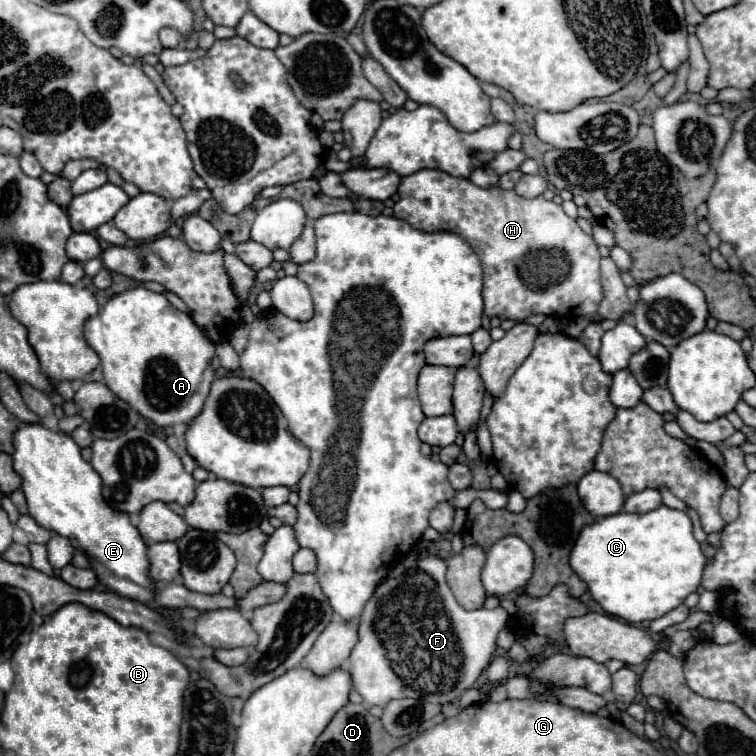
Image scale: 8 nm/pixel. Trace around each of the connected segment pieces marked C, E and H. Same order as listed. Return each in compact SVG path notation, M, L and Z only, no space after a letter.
M661 505L643 515L619 511L585 525L575 541L569 563L609 615L641 623L659 619L697 591L705 555L693 537L687 513Z
M23 425L15 433L13 467L21 473L23 493L27 497L29 515L45 529L67 537L73 547L87 555L91 569L101 585L125 599L153 605L157 583L149 579L149 559L145 541L141 539L131 517L113 511L103 499L101 477L91 463L81 457L79 445L65 433L53 433L47 427Z
M425 169L425 171L417 171L413 175L407 175L401 179L399 185L399 201L395 203L395 217L403 219L407 223L411 223L413 227L421 229L421 231L451 231L461 235L463 239L469 241L469 245L473 247L473 251L477 253L477 257L481 259L483 265L483 301L485 301L485 315L489 317L499 317L499 319L515 319L515 321L523 321L525 317L531 315L553 315L553 317L563 317L563 319L571 319L577 315L581 317L595 317L599 303L603 299L603 287L601 287L601 273L599 273L599 249L597 243L593 241L591 235L587 235L575 219L571 219L569 215L565 215L565 211L561 209L561 205L547 201L543 195L533 197L533 199L525 199L521 195L517 195L513 189L501 189L501 187L489 187L489 189L481 189L477 185L473 185L469 179L461 179L461 177L453 177L453 175L445 175L445 171L437 171L437 169Z

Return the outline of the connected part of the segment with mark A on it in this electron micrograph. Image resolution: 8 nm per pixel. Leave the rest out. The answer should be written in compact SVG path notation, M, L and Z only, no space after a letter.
M139 285L113 295L101 307L101 311L85 323L85 341L101 359L105 385L155 425L167 427L175 423L189 423L199 415L216 377L211 364L215 343L201 331L201 327L195 325L187 313L177 311L163 293L155 293Z

